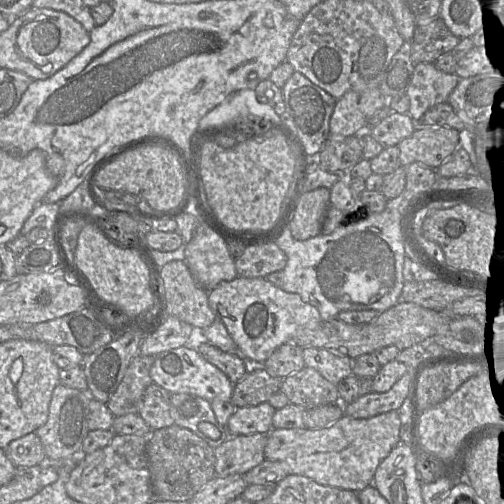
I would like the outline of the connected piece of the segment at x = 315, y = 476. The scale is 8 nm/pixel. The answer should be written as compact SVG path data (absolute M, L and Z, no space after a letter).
M389 411L366 419L356 419L344 414L335 423L322 429L273 429L268 433L264 456L266 460L285 462L290 474L305 476L320 485L359 493L373 484L377 467L400 442L400 426L398 411Z

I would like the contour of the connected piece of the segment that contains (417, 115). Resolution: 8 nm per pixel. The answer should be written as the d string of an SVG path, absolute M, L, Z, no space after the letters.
M434 63L416 64L405 93L410 101L407 114L417 123L428 109L447 102L459 80L457 74L444 73Z

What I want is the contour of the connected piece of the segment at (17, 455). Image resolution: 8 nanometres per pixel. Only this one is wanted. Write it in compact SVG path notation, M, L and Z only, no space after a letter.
M36 432L13 440L4 451L18 469L43 464L47 461L44 447Z

